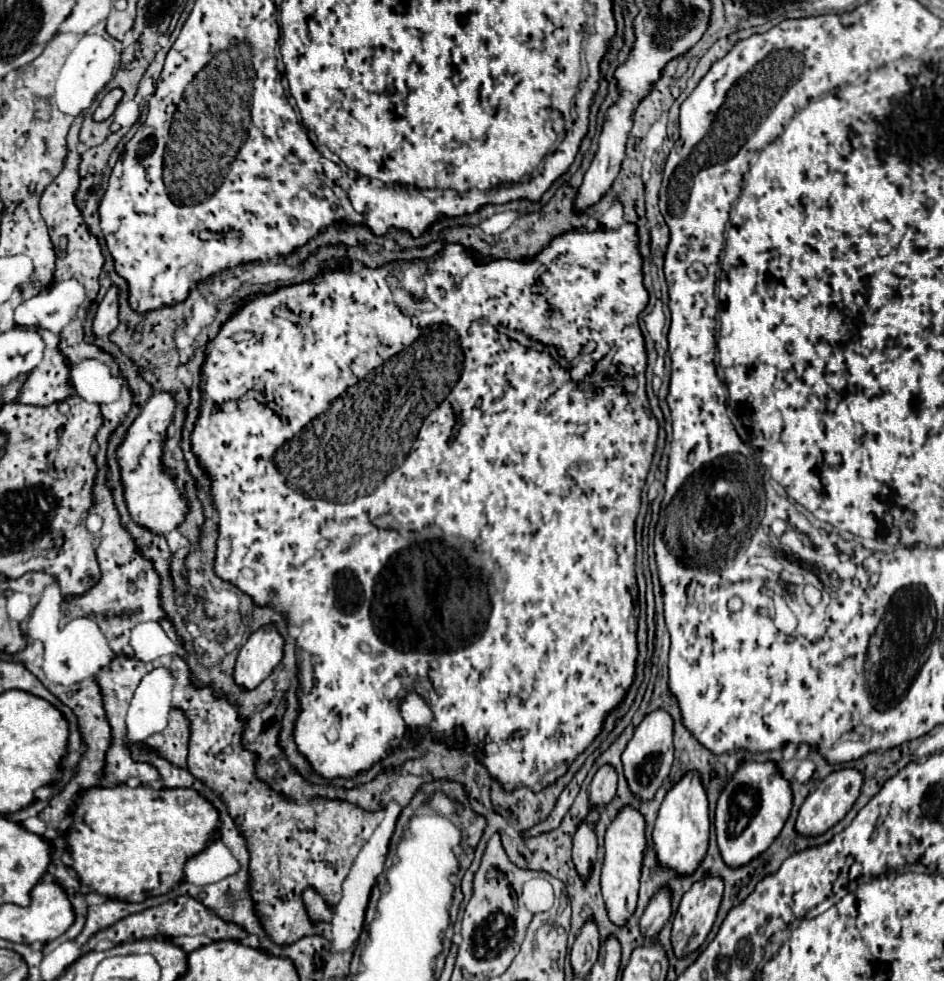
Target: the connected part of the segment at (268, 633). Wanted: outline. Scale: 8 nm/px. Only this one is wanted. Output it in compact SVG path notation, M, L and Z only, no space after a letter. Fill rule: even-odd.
M268 625L248 637L246 645L240 649L234 665L234 683L244 689L256 689L280 663L284 639L276 627Z

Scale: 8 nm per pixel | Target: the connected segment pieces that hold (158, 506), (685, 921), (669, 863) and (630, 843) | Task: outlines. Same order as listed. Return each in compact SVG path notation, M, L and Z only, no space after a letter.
M154 393L140 409L134 423L128 427L122 445L118 447L120 483L124 487L124 501L134 523L152 531L154 535L168 535L176 529L186 515L186 501L182 489L162 467L162 433L172 423L174 399L170 393Z
M710 877L710 879L702 879L698 883L694 883L692 889L684 893L680 907L672 921L672 947L674 947L674 955L678 959L684 959L686 955L696 951L706 941L706 937L712 931L712 925L716 921L716 913L718 913L720 901L722 901L722 891L724 891L722 879Z
M698 771L686 773L664 797L658 819L652 831L652 843L656 849L656 863L662 869L672 869L678 875L694 875L702 859L706 857L710 839L710 819L708 819L708 799L702 787Z
M624 807L606 831L606 845L604 845L606 855L604 855L604 863L602 863L602 895L604 895L608 919L618 927L626 925L626 921L632 917L632 913L636 909L642 855L646 849L644 827L646 825L644 825L642 815L632 807Z

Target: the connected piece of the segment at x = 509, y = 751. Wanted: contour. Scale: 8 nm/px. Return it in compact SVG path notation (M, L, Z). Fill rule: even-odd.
M624 223L616 231L570 229L554 237L550 245L544 247L538 255L526 257L524 261L492 259L488 263L480 263L474 249L464 247L460 243L444 243L442 251L436 255L432 269L424 279L426 303L424 309L418 311L416 315L404 315L402 307L394 301L394 293L390 289L390 281L394 277L402 279L402 271L404 261L392 261L376 269L364 265L352 269L350 261L344 259L340 269L336 271L322 269L310 281L278 287L276 291L266 295L264 293L248 295L246 301L236 309L236 313L220 327L218 335L206 343L206 361L200 367L204 377L202 405L200 415L190 433L190 443L198 465L210 479L210 495L218 517L214 573L222 581L236 585L242 593L252 597L252 603L256 607L272 607L276 613L282 613L286 617L290 627L302 627L302 633L296 639L296 647L310 655L314 675L312 685L308 683L300 685L296 693L300 701L300 713L294 725L294 743L298 747L298 753L310 763L316 775L324 779L336 777L352 779L358 773L372 769L374 763L386 759L390 751L402 747L404 743L418 743L424 731L430 733L440 743L446 743L448 737L462 733L464 743L456 741L454 747L464 749L466 745L480 745L478 751L474 751L476 759L488 769L488 773L502 785L504 791L526 787L538 793L548 785L552 785L558 777L562 777L574 763L574 759L588 749L588 745L598 737L606 715L626 697L636 677L636 657L638 657L636 629L640 607L638 607L638 585L635 575L635 523L640 510L640 493L645 485L658 439L658 421L652 415L646 399L646 379L644 379L646 347L638 325L638 315L648 305L648 291L642 283L644 275L642 275L642 257L638 251L638 231L634 223ZM538 271L540 283L548 287L546 295L534 295L530 291L530 285L538 281L536 279ZM278 305L286 305L288 311L296 315L296 319L292 321L280 317ZM496 325L520 329L522 333L540 343L554 345L558 353L566 359L574 359L590 339L596 341L596 349L582 357L578 365L572 366L568 371L561 368L546 351L522 347L518 341L508 339L504 333L496 329ZM610 349L616 349L614 363L622 363L618 365L620 377L630 375L638 379L636 393L626 395L624 391L594 391L594 389L575 391L576 383L581 381L590 383L590 387L594 385L592 383L592 375L596 369L594 365L600 359L604 359ZM454 403L458 403L460 409L460 429L456 435L454 435L456 423ZM454 535L466 537L468 543L472 543L478 551L488 553L498 569L498 575L502 577L502 587L498 587L498 595L490 599L490 615L486 619L486 627L482 627L482 635L478 635L478 639L470 639L466 647L462 647L460 643L462 637L444 635L444 623L428 623L428 615L424 615L422 619L422 615L420 617L414 615L412 609L412 571L428 571L428 563L420 565L420 569L412 567L412 543L414 547L420 547L420 543L426 541L426 537L438 537L442 541ZM394 677L418 677L418 693L426 699L434 715L432 725L422 727L420 735L414 735L414 731L400 717L398 701L392 703L384 697L384 685ZM332 727L338 729L336 739L328 737Z

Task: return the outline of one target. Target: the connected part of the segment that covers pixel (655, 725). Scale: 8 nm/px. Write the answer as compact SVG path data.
M652 711L650 715L644 717L644 721L636 727L628 747L622 753L622 765L624 765L624 777L628 781L628 787L632 795L638 801L650 801L654 793L660 789L662 781L668 777L670 767L672 767L672 757L674 757L674 747L672 747L672 727L674 721L666 711Z

